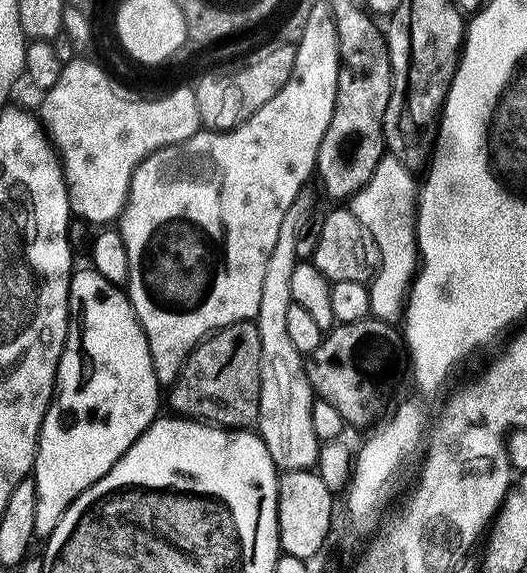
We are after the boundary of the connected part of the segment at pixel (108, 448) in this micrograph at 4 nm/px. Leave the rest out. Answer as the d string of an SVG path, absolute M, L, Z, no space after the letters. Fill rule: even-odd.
M95 269L77 270L72 276L68 302L68 344L60 371L56 374L56 393L52 408L40 434L34 478L38 489L36 534L46 541L58 529L60 519L95 483L102 481L122 461L122 457L144 436L161 414L162 388L154 373L150 345L127 294Z

